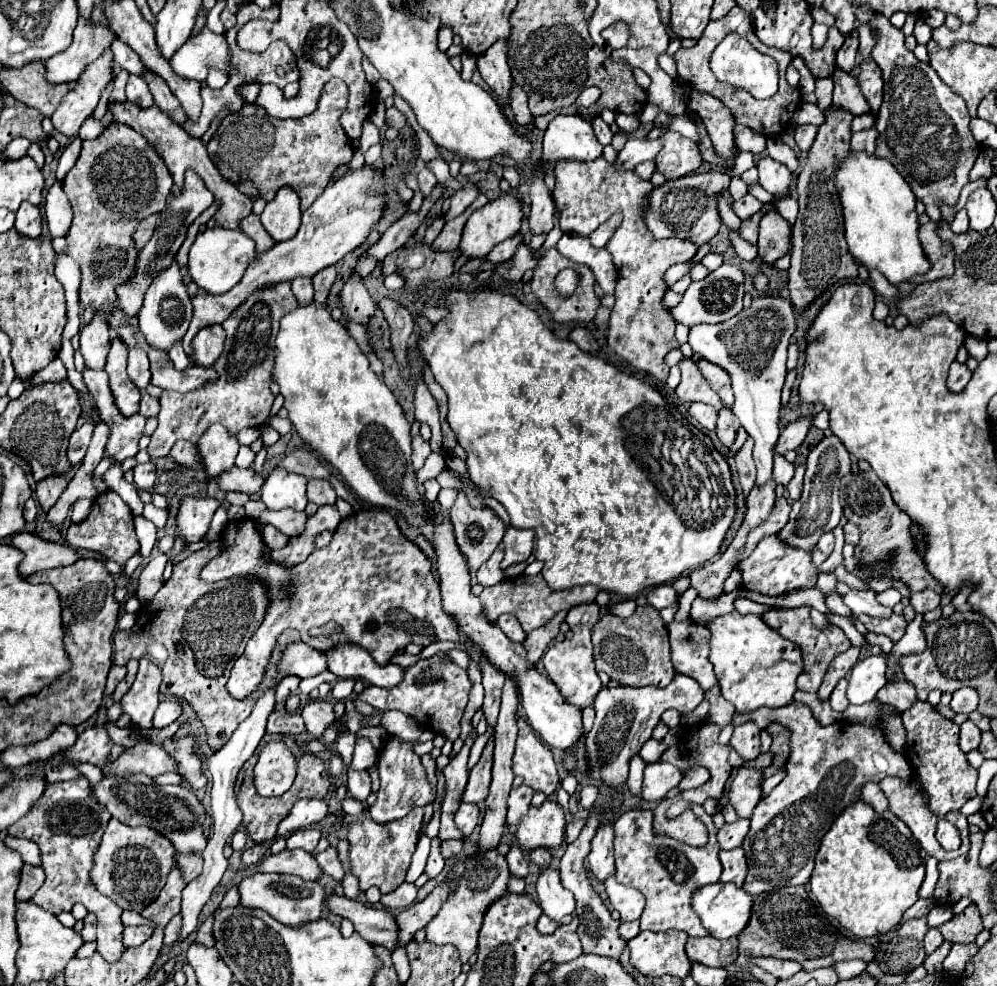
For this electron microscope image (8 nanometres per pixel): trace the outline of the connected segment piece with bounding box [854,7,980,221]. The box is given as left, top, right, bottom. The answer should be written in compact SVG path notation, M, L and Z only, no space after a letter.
M858 7L854 11L854 15L860 23L870 23L872 29L878 33L878 43L872 49L872 59L878 63L878 67L882 69L882 75L884 75L884 103L876 117L878 139L876 139L874 155L888 159L900 171L900 175L904 175L904 179L910 183L914 195L926 205L926 213L930 215L930 219L938 221L940 219L938 201L942 201L944 205L950 205L950 207L956 205L962 187L968 183L968 173L980 153L980 145L974 141L974 137L968 129L970 115L968 115L966 103L960 95L952 93L952 89L946 83L942 83L942 79L936 75L936 71L928 63L918 61L914 57L914 53L910 49L906 49L904 33L900 29L896 29L888 21L888 17L878 15L866 7Z

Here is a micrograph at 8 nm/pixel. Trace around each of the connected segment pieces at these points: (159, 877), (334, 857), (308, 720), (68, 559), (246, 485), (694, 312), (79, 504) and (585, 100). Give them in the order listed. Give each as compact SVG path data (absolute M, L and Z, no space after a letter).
M110 819L102 843L94 855L92 883L102 895L110 897L118 907L140 913L158 897L158 891L164 887L172 867L174 847L166 837L148 827L132 829L120 823L118 819Z
M328 847L326 851L322 851L322 853L316 855L316 861L318 861L318 865L322 867L322 871L324 871L326 875L334 877L336 881L342 881L342 877L344 877L344 869L342 869L342 863L338 861L337 849Z
M316 699L312 703L308 703L306 707L302 707L300 715L304 717L304 723L306 723L306 729L316 737L320 739L324 735L326 729L334 727L338 731L344 731L344 723L342 719L336 719L334 715L334 705L328 703L328 701L322 701L322 699Z
M18 533L14 537L12 545L26 555L24 561L20 563L20 573L24 577L28 577L36 571L44 571L44 569L66 567L80 559L80 555L70 545L46 541L32 533Z
M232 467L232 469L224 471L216 481L222 491L242 491L242 493L252 495L262 489L266 479L260 473L256 473L254 469Z
M720 265L716 271L708 275L708 279L694 281L682 301L670 309L672 317L684 325L696 325L696 323L722 323L742 311L742 295L744 295L744 273L736 265Z
M78 499L76 503L74 503L74 507L72 507L72 521L80 521L80 519L84 519L88 513L90 513L90 499Z
M587 87L580 93L576 102L567 108L561 108L557 111L558 114L574 115L578 113L580 107L589 107L594 104L600 97L600 89L597 87Z

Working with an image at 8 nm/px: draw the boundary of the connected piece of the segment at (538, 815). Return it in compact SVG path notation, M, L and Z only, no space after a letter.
M546 799L540 809L530 807L516 833L524 849L558 849L564 843L564 827L566 819L562 809L552 799Z

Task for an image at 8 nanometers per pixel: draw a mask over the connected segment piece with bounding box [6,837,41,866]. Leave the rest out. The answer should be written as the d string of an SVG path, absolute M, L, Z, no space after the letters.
M6 837L6 843L22 855L24 863L30 863L30 865L36 866L41 865L40 849L38 849L36 843L32 843L30 839L14 839L14 837Z

